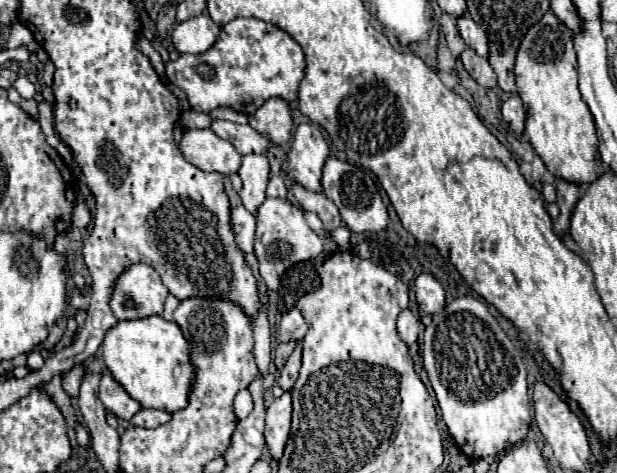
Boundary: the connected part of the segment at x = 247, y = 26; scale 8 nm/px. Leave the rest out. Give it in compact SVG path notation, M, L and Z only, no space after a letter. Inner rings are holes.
M239 17L239 19L233 19L227 25L223 25L217 43L207 53L179 55L179 59L167 61L167 63L165 63L165 73L167 73L169 81L185 91L191 109L197 113L211 113L217 107L231 107L239 113L253 115L271 97L281 97L283 101L291 103L293 99L297 99L297 89L305 75L305 55L303 55L301 47L297 45L297 41L293 41L293 37L287 35L283 29L279 29L271 23L253 19L253 17L251 19ZM201 63L207 63L209 67L213 67L215 75L211 79L205 79L197 73L197 65L201 65Z

